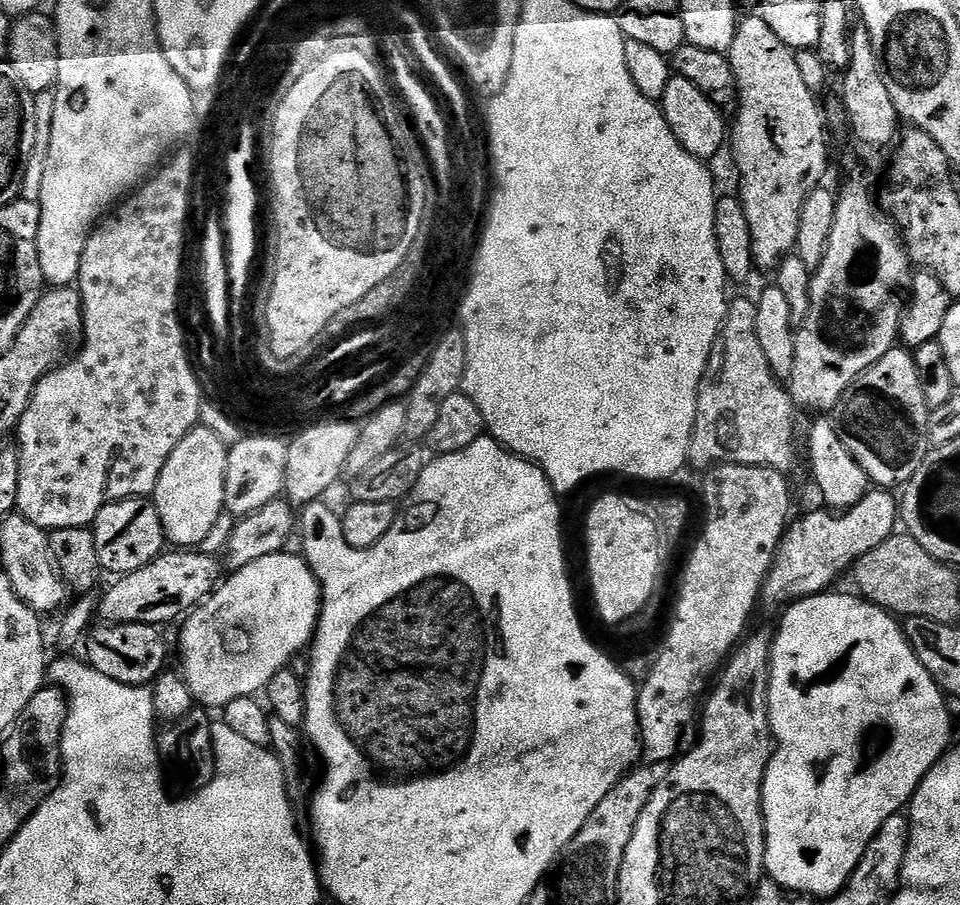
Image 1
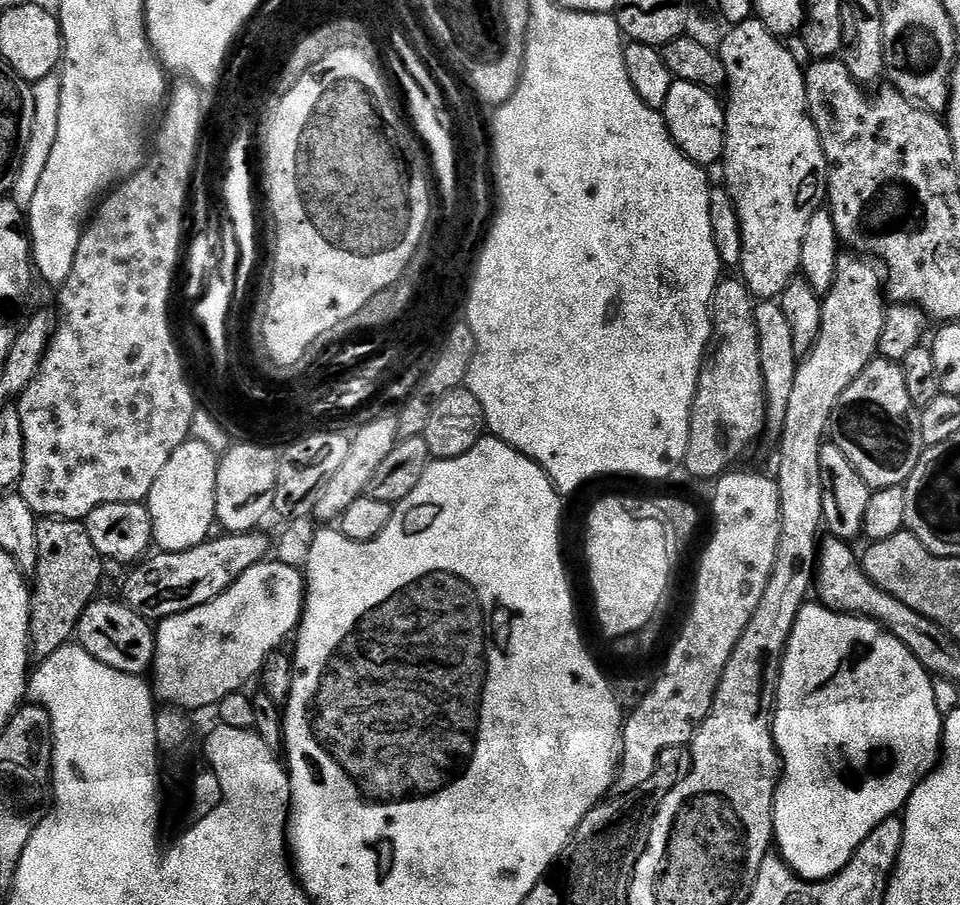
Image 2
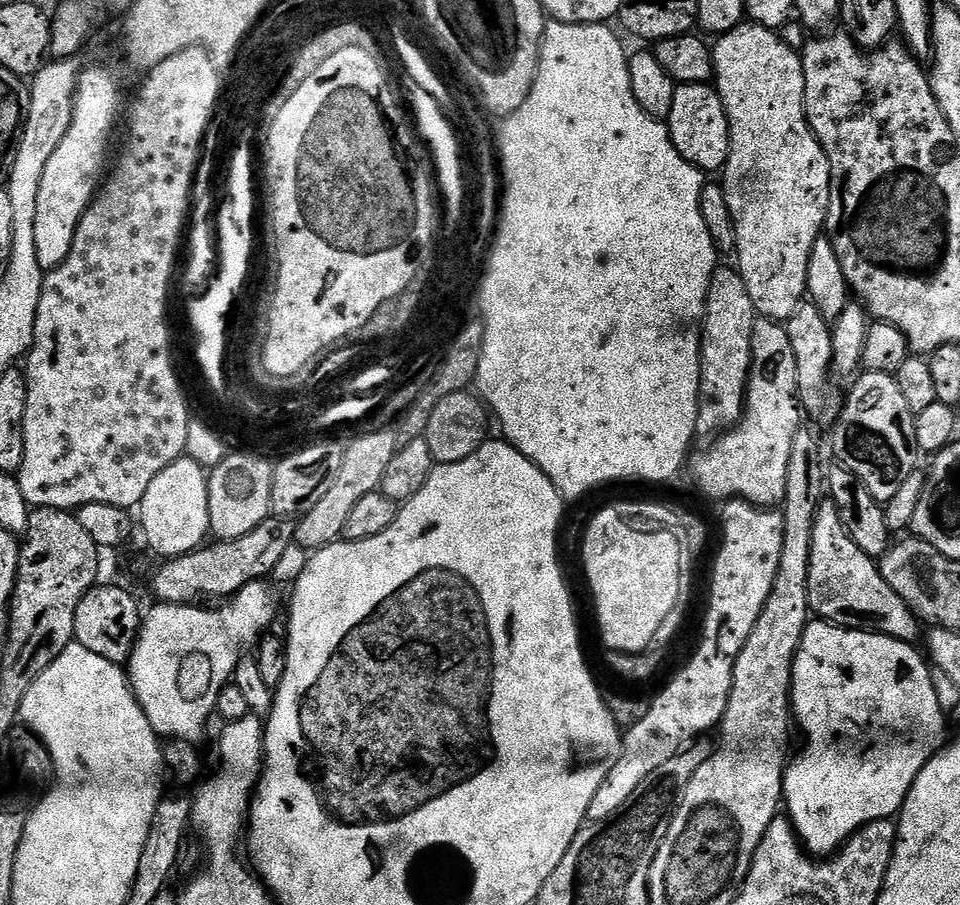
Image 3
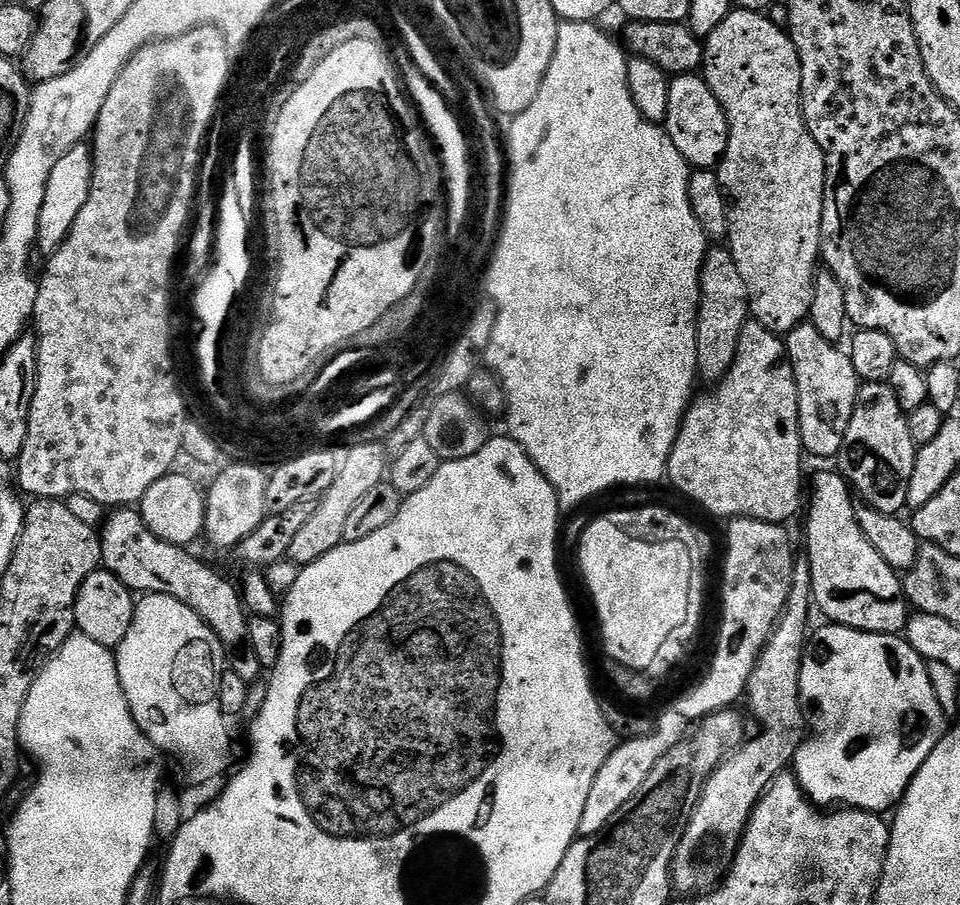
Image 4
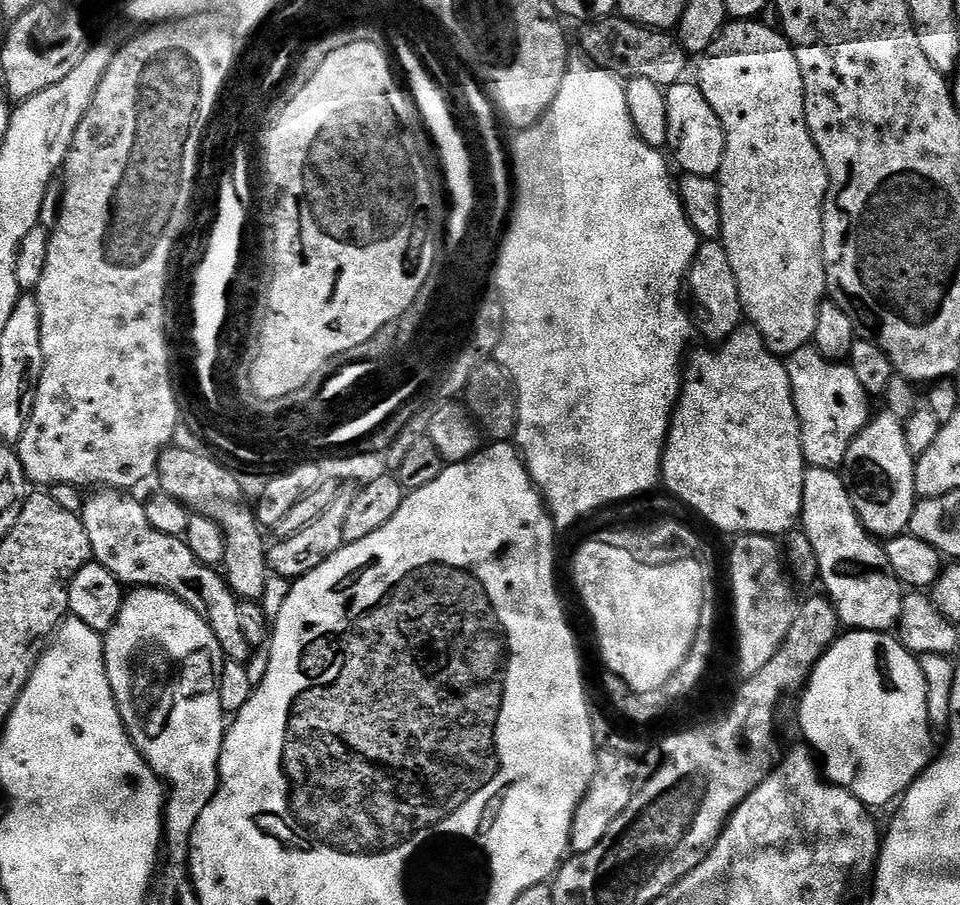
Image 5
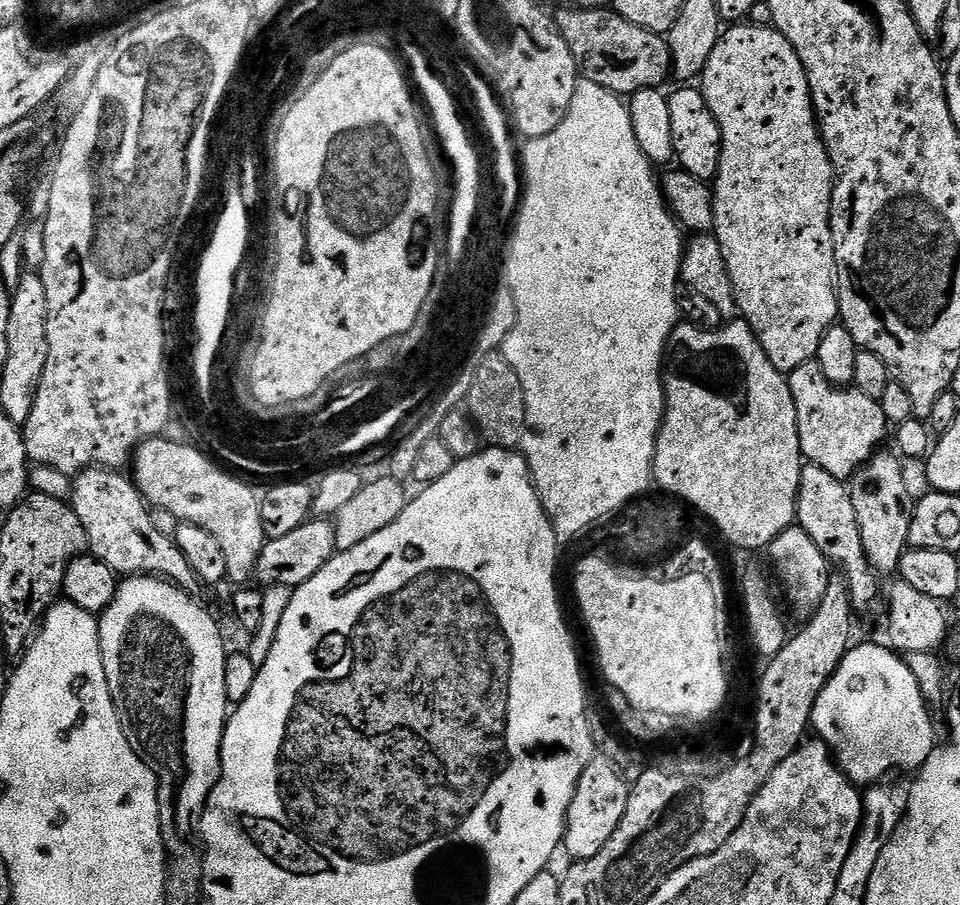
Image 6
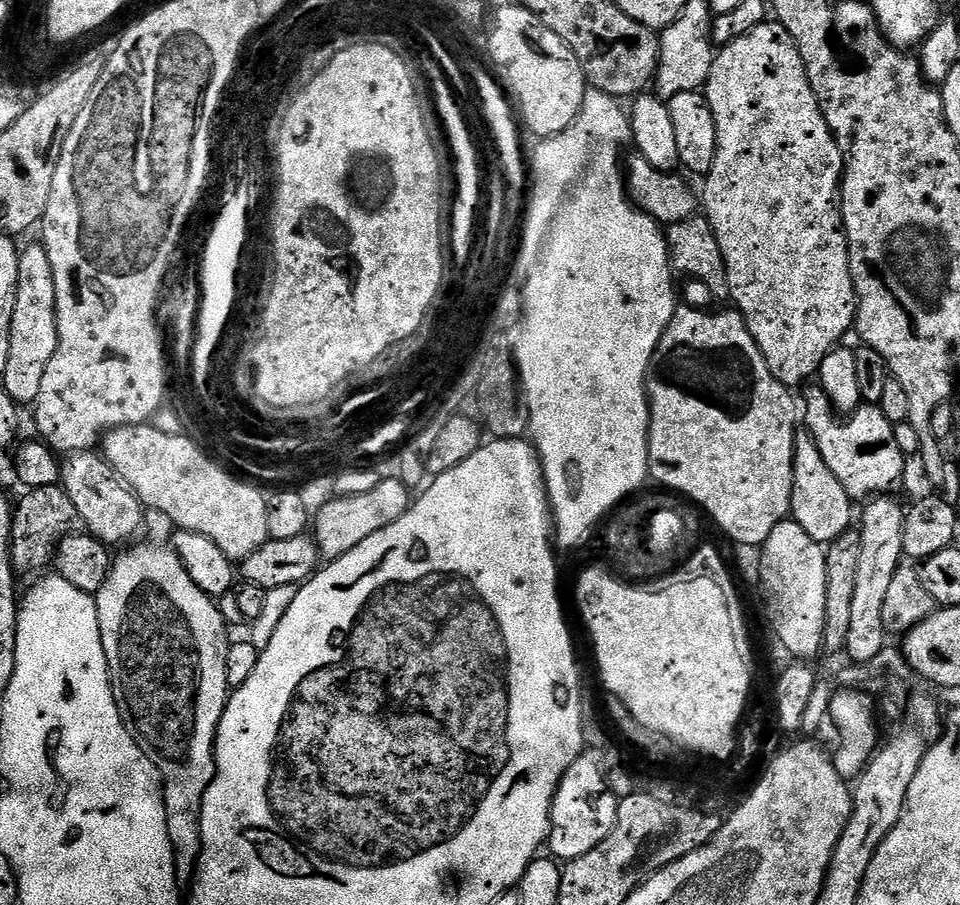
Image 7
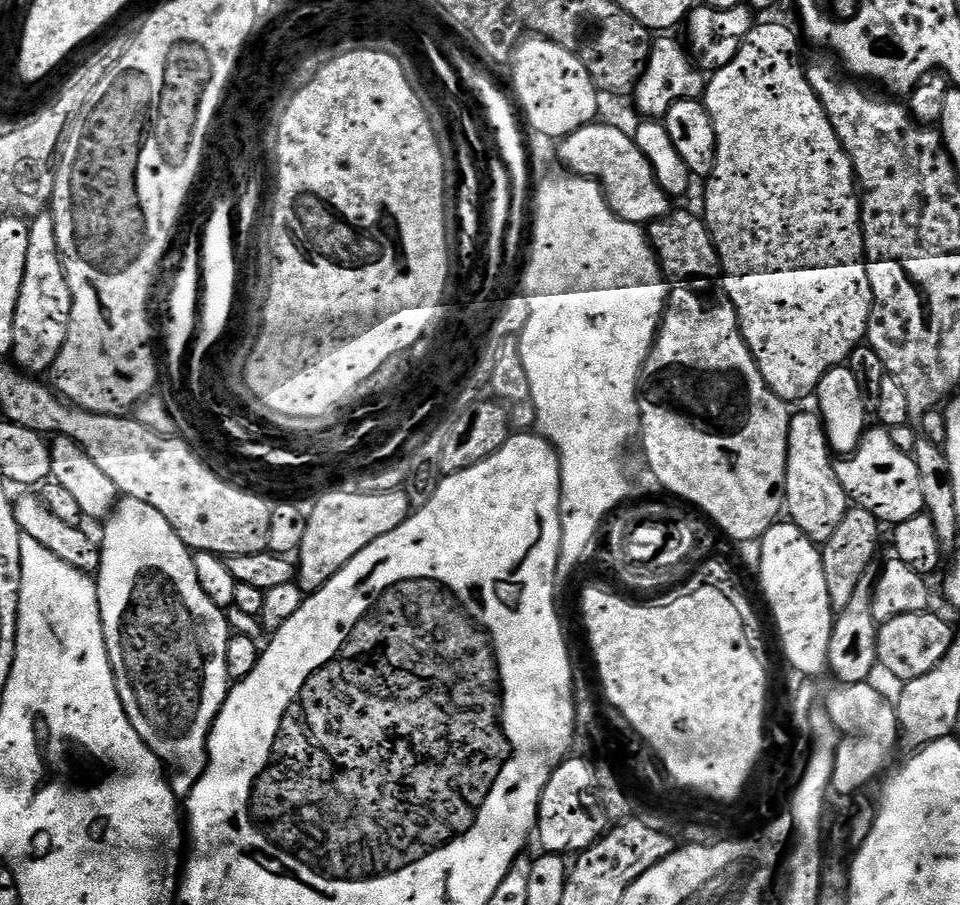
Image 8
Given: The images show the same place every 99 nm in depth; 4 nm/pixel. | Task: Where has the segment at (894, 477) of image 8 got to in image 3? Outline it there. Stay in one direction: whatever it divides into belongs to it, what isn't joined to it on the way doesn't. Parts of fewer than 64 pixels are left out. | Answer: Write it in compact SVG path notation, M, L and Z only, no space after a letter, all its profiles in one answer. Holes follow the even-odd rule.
M811 302L801 303L800 307L787 317L786 327L790 334L790 346L794 346L794 366L798 370L796 390L800 397L803 415L817 424L815 427L835 429L836 419L844 409L845 397L832 385L832 330L830 322L818 314L818 306Z

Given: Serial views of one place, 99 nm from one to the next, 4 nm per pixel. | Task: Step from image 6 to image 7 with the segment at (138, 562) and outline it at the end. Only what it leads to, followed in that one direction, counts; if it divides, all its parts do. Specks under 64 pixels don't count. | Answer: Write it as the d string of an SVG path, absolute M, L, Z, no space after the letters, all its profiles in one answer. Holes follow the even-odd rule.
M99 451L71 453L63 461L60 484L66 490L70 502L74 502L78 514L84 519L87 535L109 546L124 543L127 545L133 538L141 535L145 509L140 499L132 493L131 488L114 475L112 468Z

